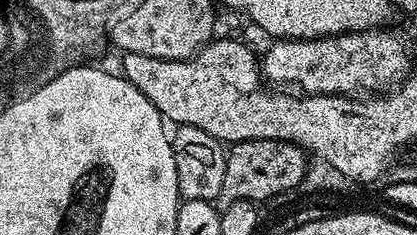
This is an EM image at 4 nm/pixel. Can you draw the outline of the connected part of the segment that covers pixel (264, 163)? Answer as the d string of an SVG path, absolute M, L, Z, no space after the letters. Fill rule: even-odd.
M248 140L233 143L226 156L224 188L220 188L217 205L224 208L228 204L236 204L236 200L262 204L265 198L274 198L277 194L285 195L288 190L296 188L298 178L308 178L306 158L308 159L307 151L295 142Z

